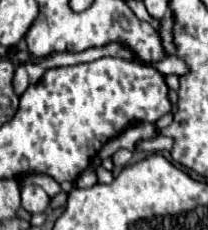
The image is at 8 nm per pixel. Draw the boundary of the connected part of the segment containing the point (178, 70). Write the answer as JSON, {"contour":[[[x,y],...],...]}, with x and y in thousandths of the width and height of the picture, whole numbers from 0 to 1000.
{"contour":[[[793,248],[793,257],[774,257],[774,265],[755,265],[755,274],[688,274],[688,283],[716,283],[716,291],[736,291],[736,300],[755,300],[764,317],[784,317],[784,326],[813,326],[813,317],[841,317],[841,326],[880,326],[880,317],[899,317],[909,300],[899,300],[899,283],[861,257],[861,248]]]}

